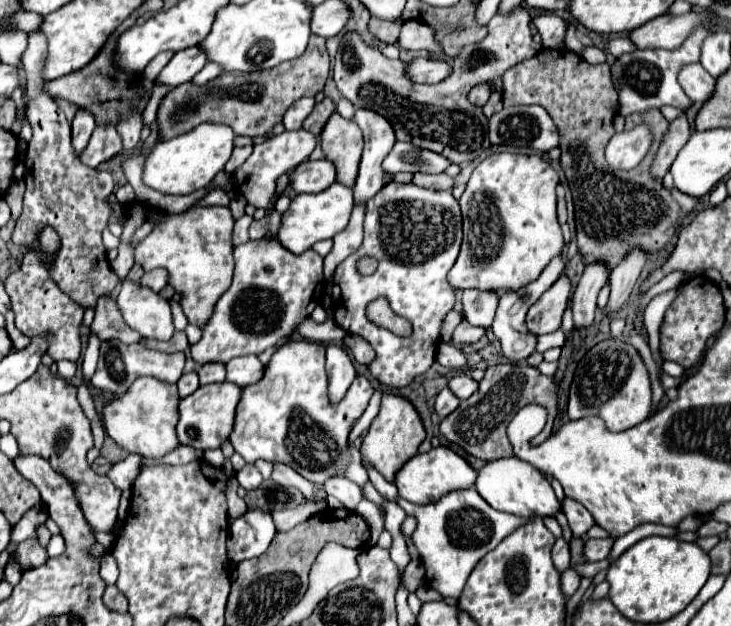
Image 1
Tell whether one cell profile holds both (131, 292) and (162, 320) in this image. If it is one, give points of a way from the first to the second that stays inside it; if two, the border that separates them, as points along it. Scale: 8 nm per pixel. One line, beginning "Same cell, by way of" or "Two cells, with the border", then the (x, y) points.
Same cell, by way of (147, 307)

